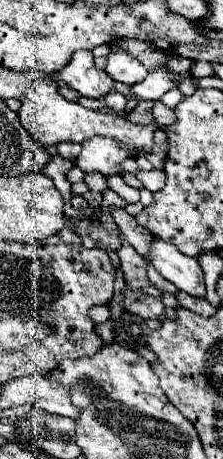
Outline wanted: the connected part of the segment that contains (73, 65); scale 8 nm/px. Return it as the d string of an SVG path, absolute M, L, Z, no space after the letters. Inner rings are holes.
M79 50L73 56L73 62L69 62L53 76L67 82L85 98L105 98L113 88L113 80L103 70L95 68L93 54L89 50Z

